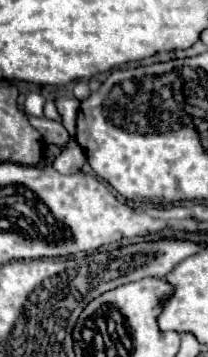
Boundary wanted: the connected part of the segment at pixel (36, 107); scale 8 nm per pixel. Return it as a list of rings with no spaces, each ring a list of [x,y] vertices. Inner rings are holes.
[[[30,92],[26,96],[25,111],[29,115],[33,115],[33,117],[43,116],[44,105],[45,99],[43,99],[43,96],[39,92]]]

